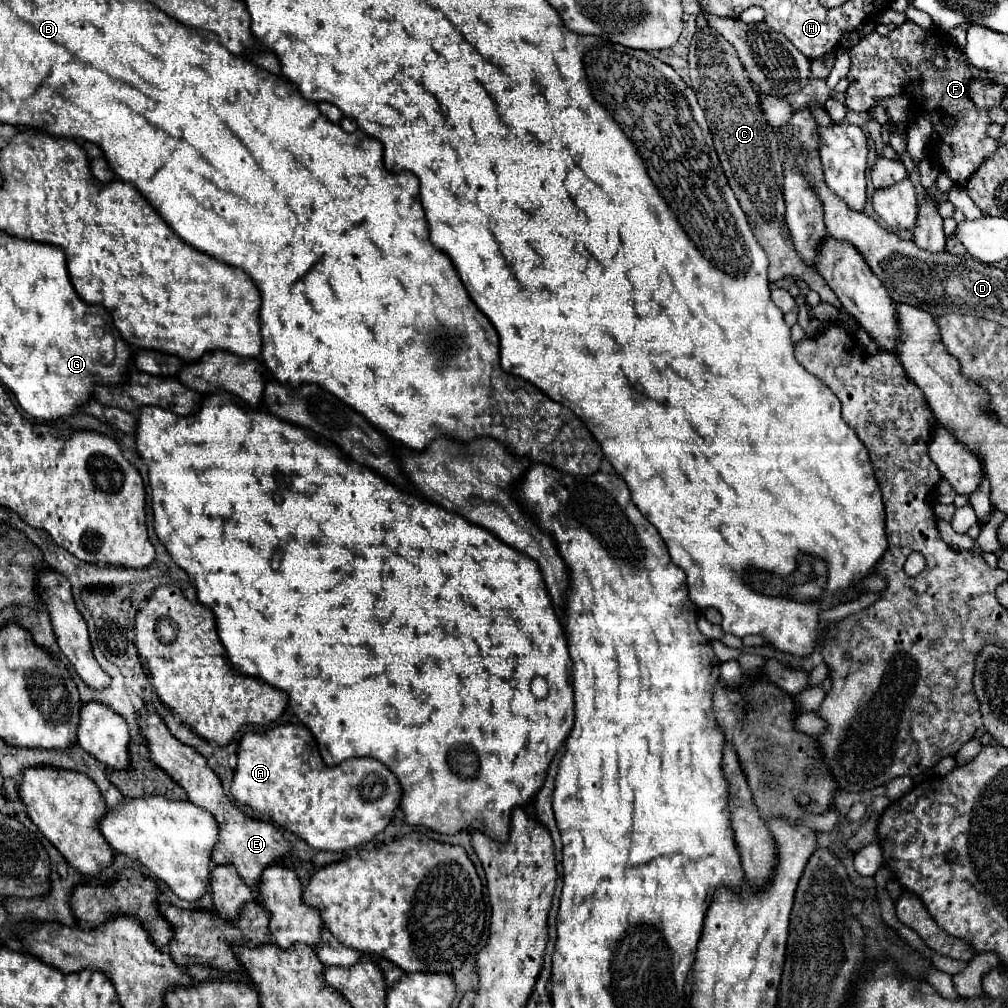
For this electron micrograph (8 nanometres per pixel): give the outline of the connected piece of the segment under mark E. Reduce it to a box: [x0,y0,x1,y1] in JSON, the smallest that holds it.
[139,705,293,889]

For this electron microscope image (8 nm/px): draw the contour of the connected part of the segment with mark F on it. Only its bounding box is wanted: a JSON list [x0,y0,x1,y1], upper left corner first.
[847,21,1007,185]

